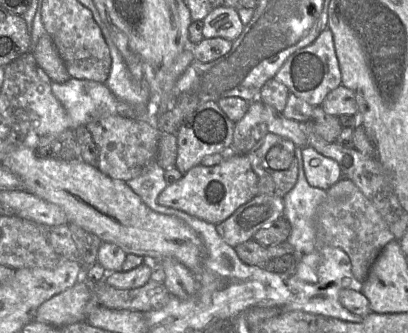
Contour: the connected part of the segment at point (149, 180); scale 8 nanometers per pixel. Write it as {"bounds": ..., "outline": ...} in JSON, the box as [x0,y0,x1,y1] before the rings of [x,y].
{"bounds":[126,161,171,215],"outline":[[[155,161],[150,163],[144,172],[126,184],[142,199],[153,211],[171,215],[171,208],[161,206],[158,196],[168,186],[165,180],[165,170]]]}

